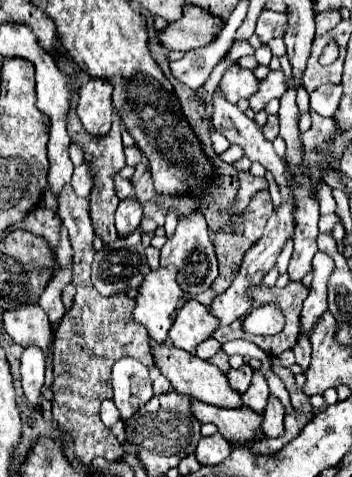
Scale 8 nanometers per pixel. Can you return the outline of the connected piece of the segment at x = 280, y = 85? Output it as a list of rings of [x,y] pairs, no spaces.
[[[270,71],[266,75],[266,79],[260,83],[258,91],[250,97],[250,109],[254,109],[254,111],[264,109],[264,105],[270,99],[276,99],[276,97],[284,95],[284,87],[286,87],[284,73],[282,71]]]

